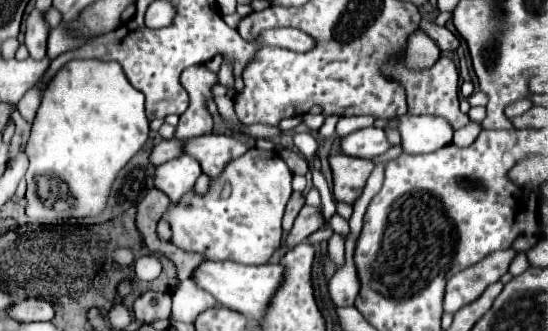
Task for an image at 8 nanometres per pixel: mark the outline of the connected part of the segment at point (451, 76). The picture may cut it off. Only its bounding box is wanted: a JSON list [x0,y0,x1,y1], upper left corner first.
[381,45,471,131]

